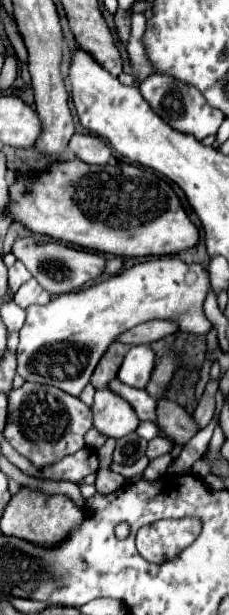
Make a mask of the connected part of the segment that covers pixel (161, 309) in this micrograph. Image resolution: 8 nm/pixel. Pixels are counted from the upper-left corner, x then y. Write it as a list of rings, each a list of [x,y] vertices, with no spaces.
[[[155,257],[87,289],[59,295],[47,305],[31,305],[19,335],[17,373],[25,381],[55,385],[77,397],[107,347],[123,331],[139,323],[169,319],[177,321],[187,333],[207,335],[209,321],[203,313],[207,291],[209,273],[201,265],[187,265],[177,257]]]

